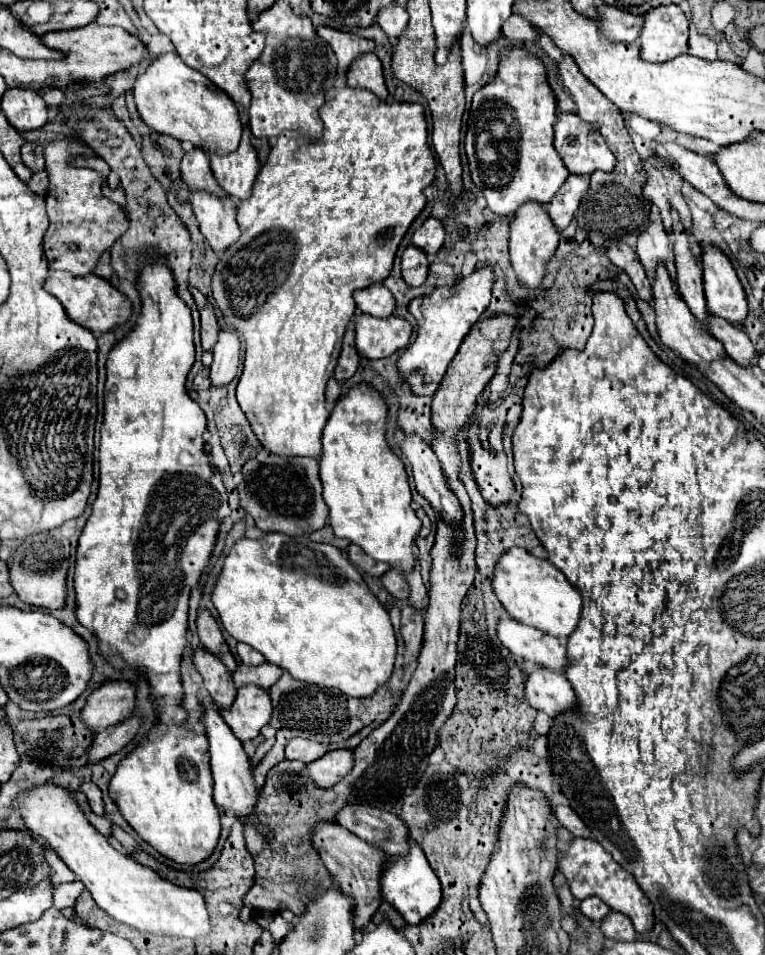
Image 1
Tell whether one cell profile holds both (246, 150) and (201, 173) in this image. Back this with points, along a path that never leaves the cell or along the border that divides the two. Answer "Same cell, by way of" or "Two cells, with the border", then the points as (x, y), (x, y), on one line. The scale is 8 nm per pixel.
Two cells, with the border (209, 154), (209, 162), (212, 168), (212, 173), (214, 174), (214, 177), (216, 178), (218, 185), (220, 185), (220, 187), (223, 189), (224, 194)

